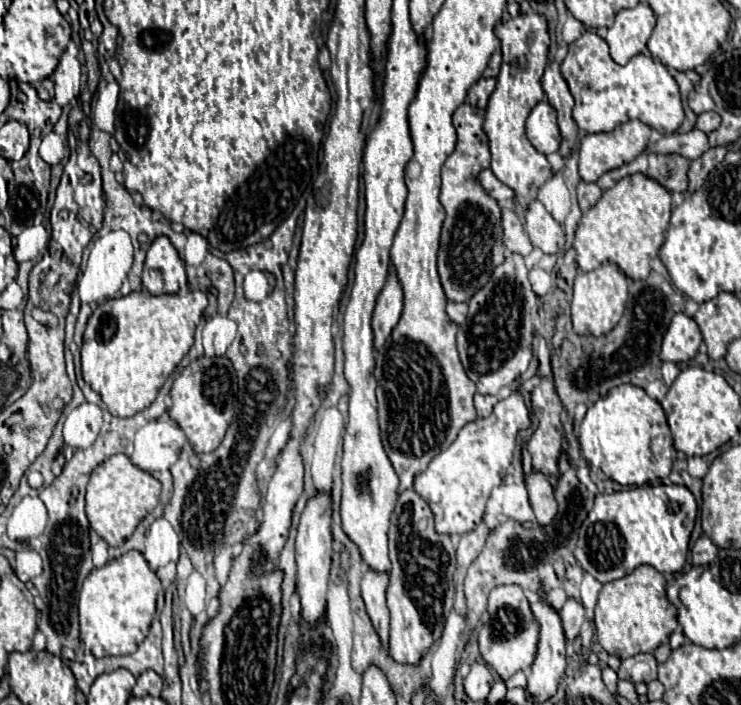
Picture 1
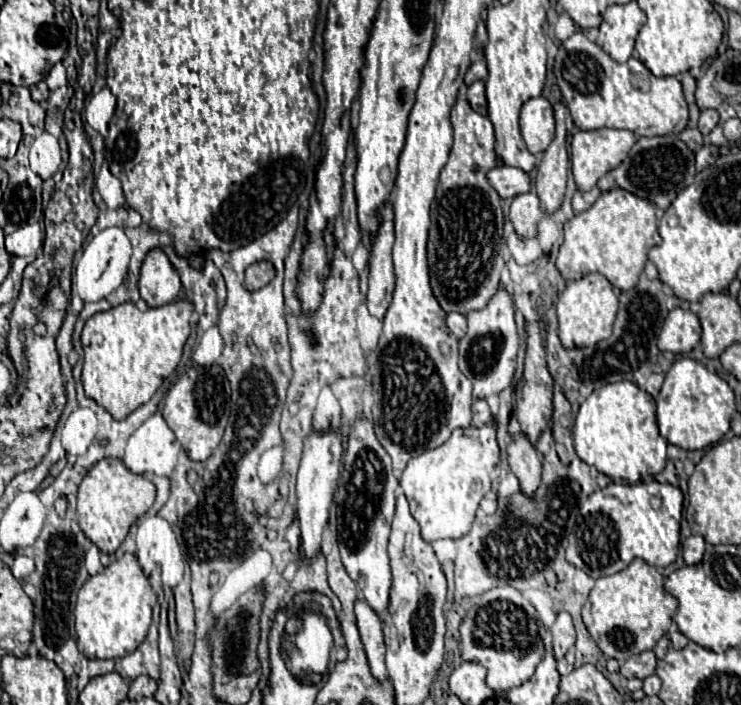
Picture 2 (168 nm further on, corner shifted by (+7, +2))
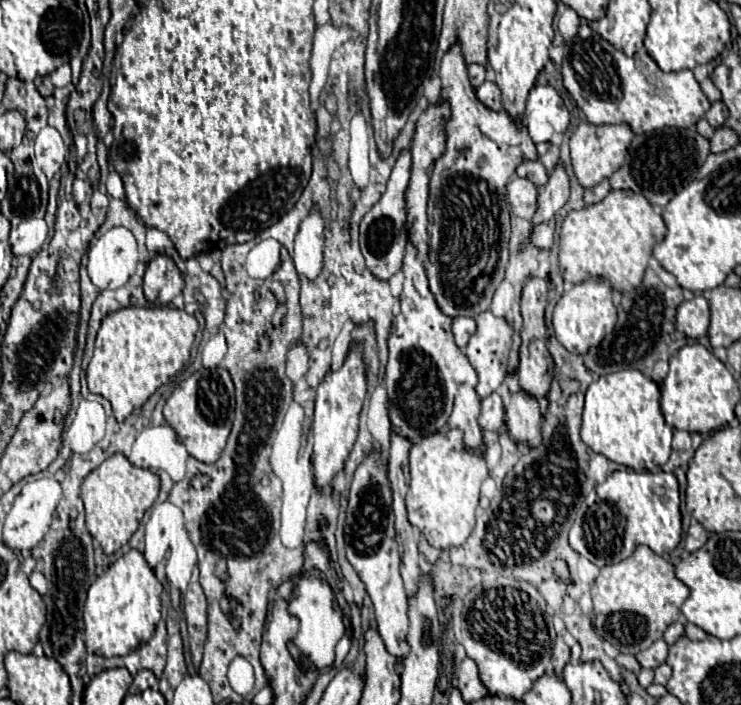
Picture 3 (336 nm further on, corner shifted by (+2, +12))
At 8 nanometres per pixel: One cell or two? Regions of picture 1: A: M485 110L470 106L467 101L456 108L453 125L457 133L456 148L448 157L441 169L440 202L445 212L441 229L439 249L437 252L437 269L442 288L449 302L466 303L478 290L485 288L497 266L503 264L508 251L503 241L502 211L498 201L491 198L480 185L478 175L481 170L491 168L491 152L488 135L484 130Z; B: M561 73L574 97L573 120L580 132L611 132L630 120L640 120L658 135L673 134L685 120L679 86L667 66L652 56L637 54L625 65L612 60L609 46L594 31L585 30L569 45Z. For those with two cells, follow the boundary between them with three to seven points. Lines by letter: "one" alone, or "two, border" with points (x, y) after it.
A: one
B: one

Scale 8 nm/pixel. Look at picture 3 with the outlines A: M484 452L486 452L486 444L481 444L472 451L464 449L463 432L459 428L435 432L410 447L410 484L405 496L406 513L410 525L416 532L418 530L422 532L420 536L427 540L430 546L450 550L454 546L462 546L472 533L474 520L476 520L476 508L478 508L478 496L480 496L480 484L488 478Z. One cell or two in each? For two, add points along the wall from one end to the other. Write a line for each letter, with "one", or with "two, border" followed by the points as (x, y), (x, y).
A: one

